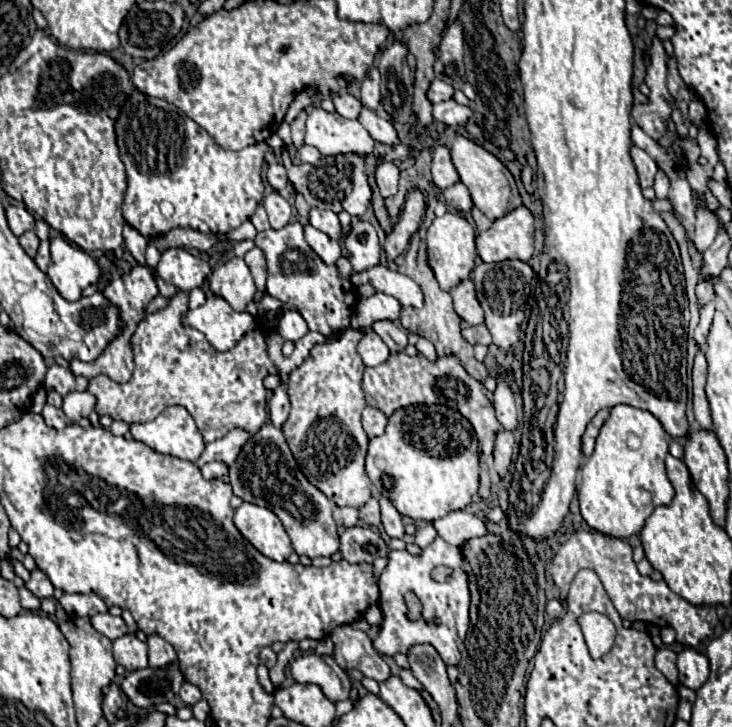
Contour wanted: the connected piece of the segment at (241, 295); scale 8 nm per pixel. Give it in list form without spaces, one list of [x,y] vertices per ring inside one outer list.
[[[231,258],[217,270],[213,270],[209,278],[209,288],[217,296],[225,298],[231,304],[231,308],[239,312],[247,308],[247,304],[253,300],[257,292],[253,276],[243,258]]]

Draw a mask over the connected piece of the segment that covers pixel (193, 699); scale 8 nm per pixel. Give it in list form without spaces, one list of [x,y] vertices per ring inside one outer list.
[[[185,682],[185,684],[181,686],[179,696],[181,696],[181,700],[183,700],[187,706],[193,706],[193,704],[197,704],[197,702],[201,700],[199,688],[197,688],[195,684],[189,684],[189,682]]]

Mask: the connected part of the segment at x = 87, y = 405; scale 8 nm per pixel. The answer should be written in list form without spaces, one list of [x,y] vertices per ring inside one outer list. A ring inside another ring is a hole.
[[[71,392],[65,396],[63,400],[63,412],[73,420],[77,422],[79,418],[83,416],[89,416],[95,408],[95,396],[91,392]]]

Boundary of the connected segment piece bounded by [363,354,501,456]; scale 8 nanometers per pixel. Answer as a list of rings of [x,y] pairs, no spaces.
[[[391,354],[387,362],[375,368],[365,368],[363,390],[367,404],[383,410],[387,416],[409,404],[445,404],[449,408],[455,408],[473,424],[481,452],[485,456],[493,454],[493,440],[501,428],[493,410],[493,394],[479,380],[469,376],[455,356],[439,358],[433,364],[423,354],[415,358],[407,354]]]

